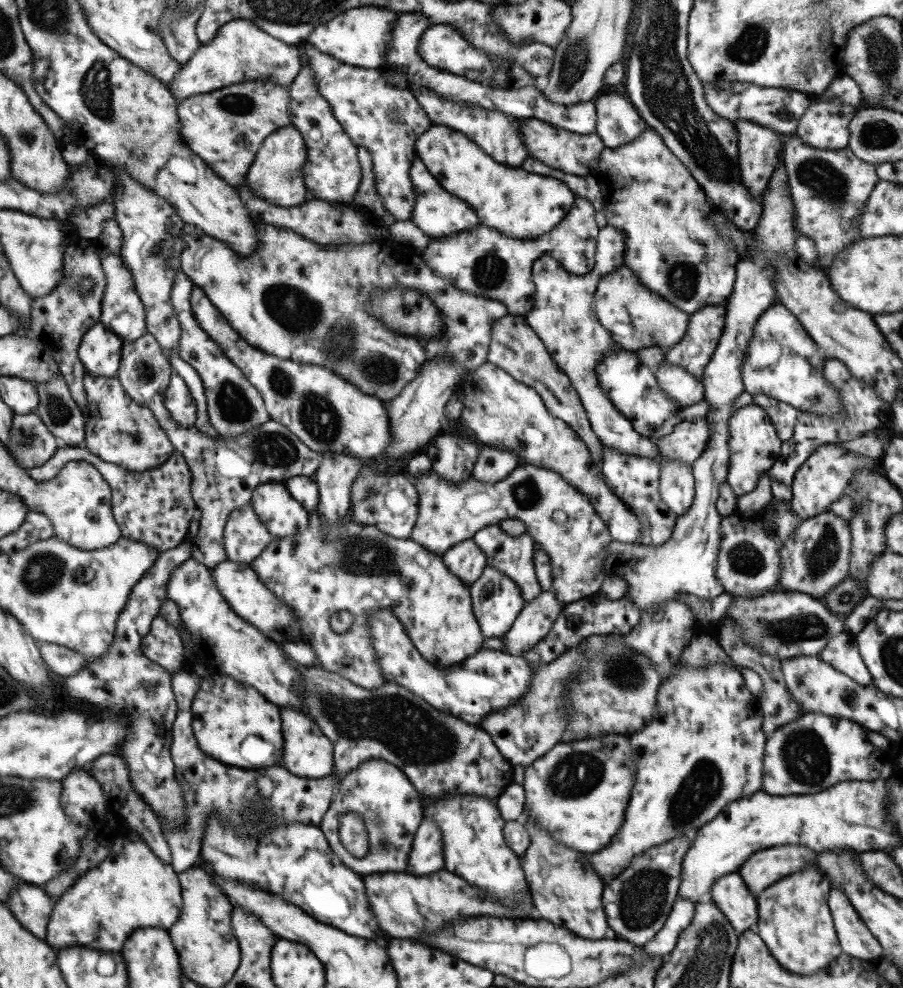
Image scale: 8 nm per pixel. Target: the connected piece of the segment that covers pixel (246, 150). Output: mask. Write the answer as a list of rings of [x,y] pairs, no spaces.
[[[249,80],[223,86],[205,94],[194,94],[176,103],[180,139],[229,186],[238,186],[253,162],[261,141],[275,129],[290,124],[288,119],[289,86],[279,86],[268,80]]]

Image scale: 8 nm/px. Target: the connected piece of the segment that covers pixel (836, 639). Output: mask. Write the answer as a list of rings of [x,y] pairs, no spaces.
[[[842,632],[829,638],[825,648],[817,656],[857,684],[872,685],[871,675],[857,651],[853,635],[849,632]]]

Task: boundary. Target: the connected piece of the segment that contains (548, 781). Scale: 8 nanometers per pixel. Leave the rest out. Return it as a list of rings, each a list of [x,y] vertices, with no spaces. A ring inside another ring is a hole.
[[[607,734],[569,743],[559,742],[536,761],[524,766],[523,782],[520,784],[524,790],[524,810],[528,810],[528,816],[536,819],[536,824],[547,830],[561,845],[583,854],[597,853],[609,846],[623,822],[623,812],[634,781],[634,766],[625,735]]]

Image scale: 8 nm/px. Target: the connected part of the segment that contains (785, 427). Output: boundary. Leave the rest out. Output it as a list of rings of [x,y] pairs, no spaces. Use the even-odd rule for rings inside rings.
[[[763,394],[751,395],[751,402],[754,406],[759,406],[770,418],[777,439],[783,442],[791,438],[798,415],[793,407]]]

